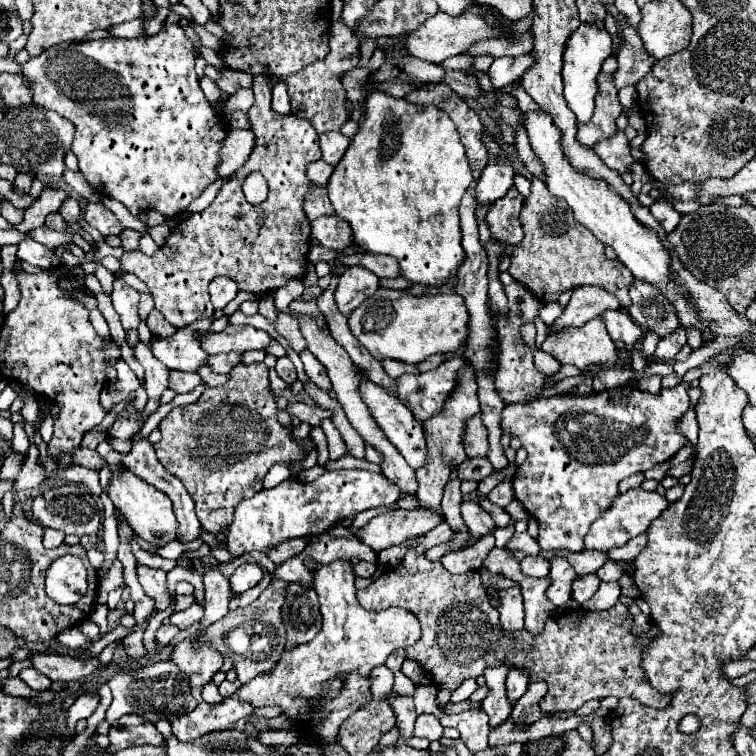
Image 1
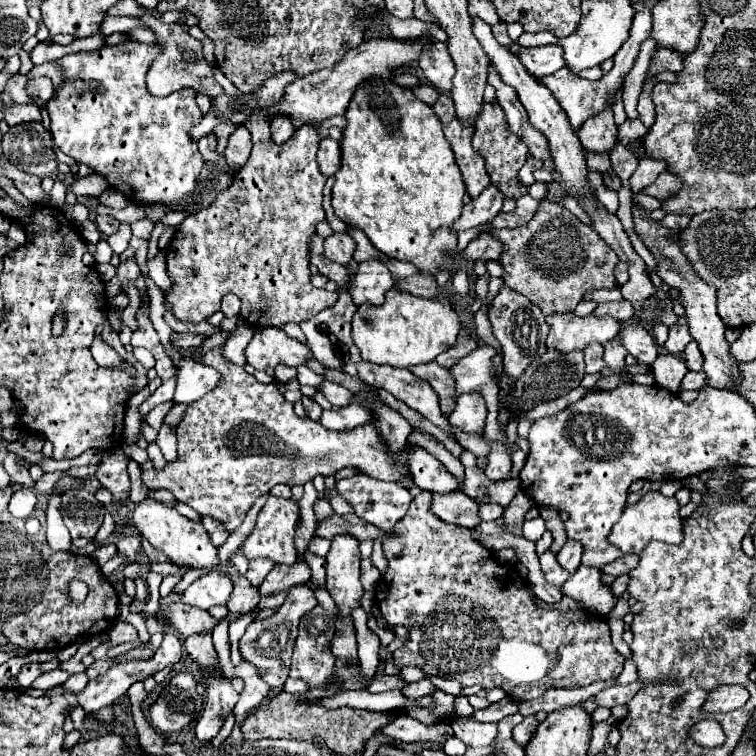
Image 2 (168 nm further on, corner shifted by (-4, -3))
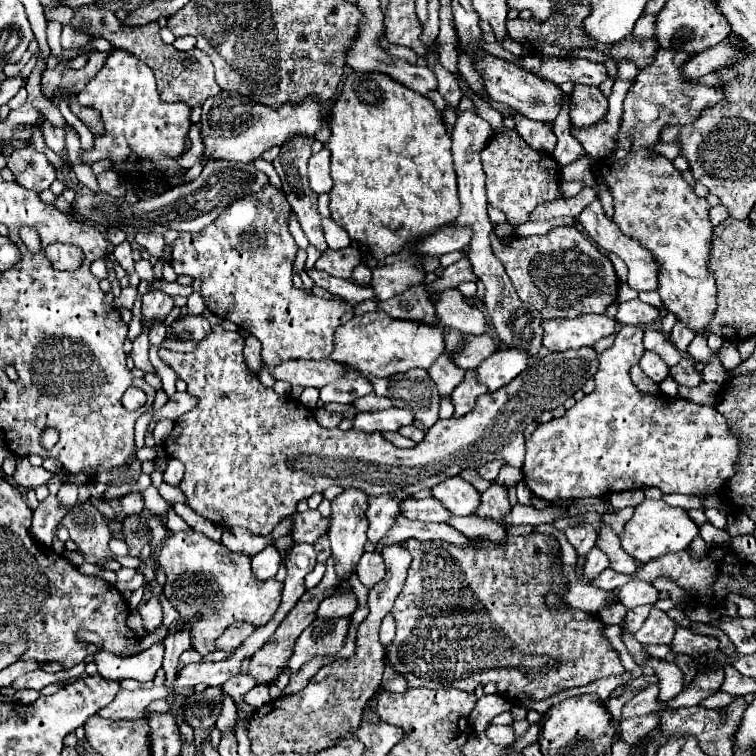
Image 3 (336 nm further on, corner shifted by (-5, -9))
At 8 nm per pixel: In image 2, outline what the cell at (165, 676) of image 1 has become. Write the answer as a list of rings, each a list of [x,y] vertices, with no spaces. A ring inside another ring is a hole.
[[[189,672],[175,674],[149,706],[149,722],[161,734],[181,732],[203,710],[203,698],[195,692],[195,680]]]

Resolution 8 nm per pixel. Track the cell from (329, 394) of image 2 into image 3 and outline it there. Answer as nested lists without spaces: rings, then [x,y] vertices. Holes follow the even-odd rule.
[[[368,394],[368,396],[362,396],[354,402],[354,408],[358,412],[374,412],[374,410],[386,410],[386,408],[392,408],[394,404],[388,400],[388,398],[382,398],[382,396],[376,396],[376,394]]]

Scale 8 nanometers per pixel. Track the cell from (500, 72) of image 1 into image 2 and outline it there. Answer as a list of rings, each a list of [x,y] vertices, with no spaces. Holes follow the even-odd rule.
[[[517,43],[508,46],[509,50],[520,58],[522,64],[535,78],[549,76],[565,66],[561,46],[549,44],[549,46],[522,47]]]

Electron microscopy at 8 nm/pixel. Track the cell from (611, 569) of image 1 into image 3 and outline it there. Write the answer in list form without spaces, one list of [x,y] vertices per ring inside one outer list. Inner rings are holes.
[[[632,578],[628,584],[624,584],[618,590],[618,596],[626,608],[634,608],[642,604],[654,606],[658,602],[658,590],[650,582],[644,582],[638,578]]]

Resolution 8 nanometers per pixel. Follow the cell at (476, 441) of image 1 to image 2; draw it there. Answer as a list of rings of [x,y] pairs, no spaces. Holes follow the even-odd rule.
[[[461,394],[455,406],[455,412],[449,414],[449,422],[463,432],[473,432],[483,436],[485,434],[485,418],[487,408],[481,394]]]

